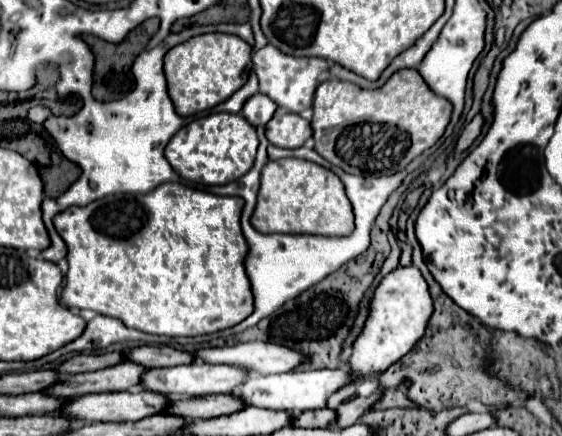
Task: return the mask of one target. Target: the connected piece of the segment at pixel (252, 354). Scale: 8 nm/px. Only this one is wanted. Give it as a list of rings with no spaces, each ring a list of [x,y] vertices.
[[[245,342],[223,348],[205,348],[197,350],[195,356],[211,364],[235,364],[247,368],[251,374],[291,372],[307,360],[301,352],[275,342]]]

